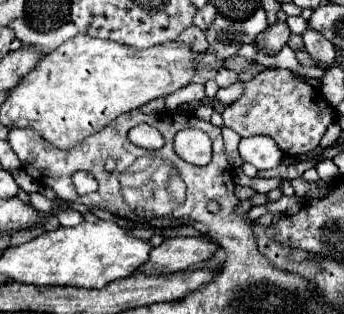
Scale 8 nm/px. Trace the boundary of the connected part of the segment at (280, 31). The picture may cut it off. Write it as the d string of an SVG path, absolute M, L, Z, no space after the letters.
M275 22L273 26L269 26L265 32L261 32L257 38L255 38L255 48L265 54L265 56L271 56L275 52L279 52L281 48L287 46L287 40L291 36L291 30L285 22Z

